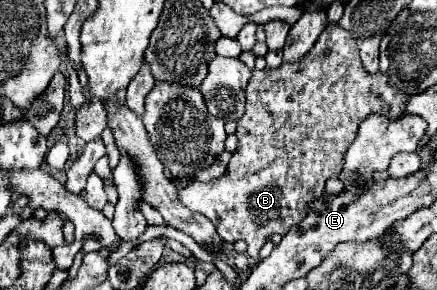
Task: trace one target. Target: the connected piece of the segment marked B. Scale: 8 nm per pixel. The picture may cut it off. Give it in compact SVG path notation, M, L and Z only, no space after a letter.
M328 24L304 58L284 62L280 68L252 70L252 78L246 88L246 112L238 120L236 128L238 148L230 158L228 170L206 184L190 182L182 188L176 182L180 202L188 210L204 214L216 226L222 240L246 240L248 258L258 264L260 248L266 238L270 234L286 234L292 226L296 226L296 222L308 214L308 206L322 196L326 180L340 174L342 158L356 138L358 124L370 114L380 114L390 120L402 118L410 96L412 94L390 86L388 78L384 78L380 70L374 76L368 74L360 62L356 46L334 46L334 24Z

